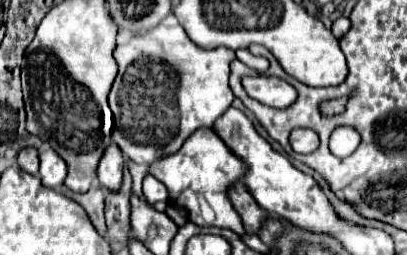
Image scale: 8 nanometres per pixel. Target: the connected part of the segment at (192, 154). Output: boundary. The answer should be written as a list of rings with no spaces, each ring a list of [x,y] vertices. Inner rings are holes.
[[[211,128],[195,130],[185,140],[181,150],[177,150],[175,154],[169,154],[167,158],[155,160],[149,166],[149,174],[167,186],[171,202],[179,202],[179,206],[183,206],[183,210],[189,214],[189,220],[195,222],[197,226],[207,226],[201,216],[201,198],[205,198],[205,202],[215,212],[215,222],[211,226],[229,228],[229,230],[235,230],[237,234],[245,234],[239,222],[239,214],[233,210],[225,194],[235,180],[243,178],[243,164],[231,152],[227,152],[223,140],[217,134],[213,134]]]

